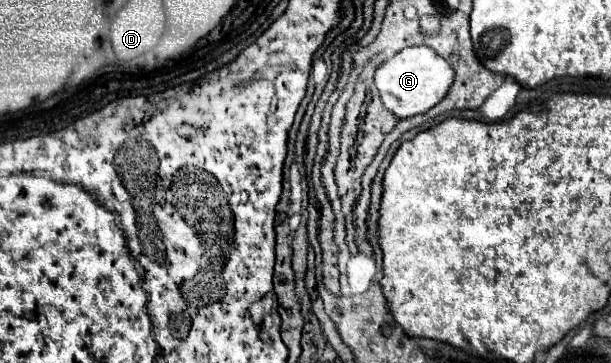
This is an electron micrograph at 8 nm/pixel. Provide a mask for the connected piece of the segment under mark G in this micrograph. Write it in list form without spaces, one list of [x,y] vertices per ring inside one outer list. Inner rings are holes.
[[[418,45],[418,47],[402,49],[398,55],[388,59],[382,67],[378,67],[374,81],[376,81],[376,87],[380,91],[384,105],[396,117],[406,119],[412,115],[426,113],[430,107],[434,107],[436,103],[440,103],[444,99],[450,85],[454,83],[454,69],[432,47]]]

